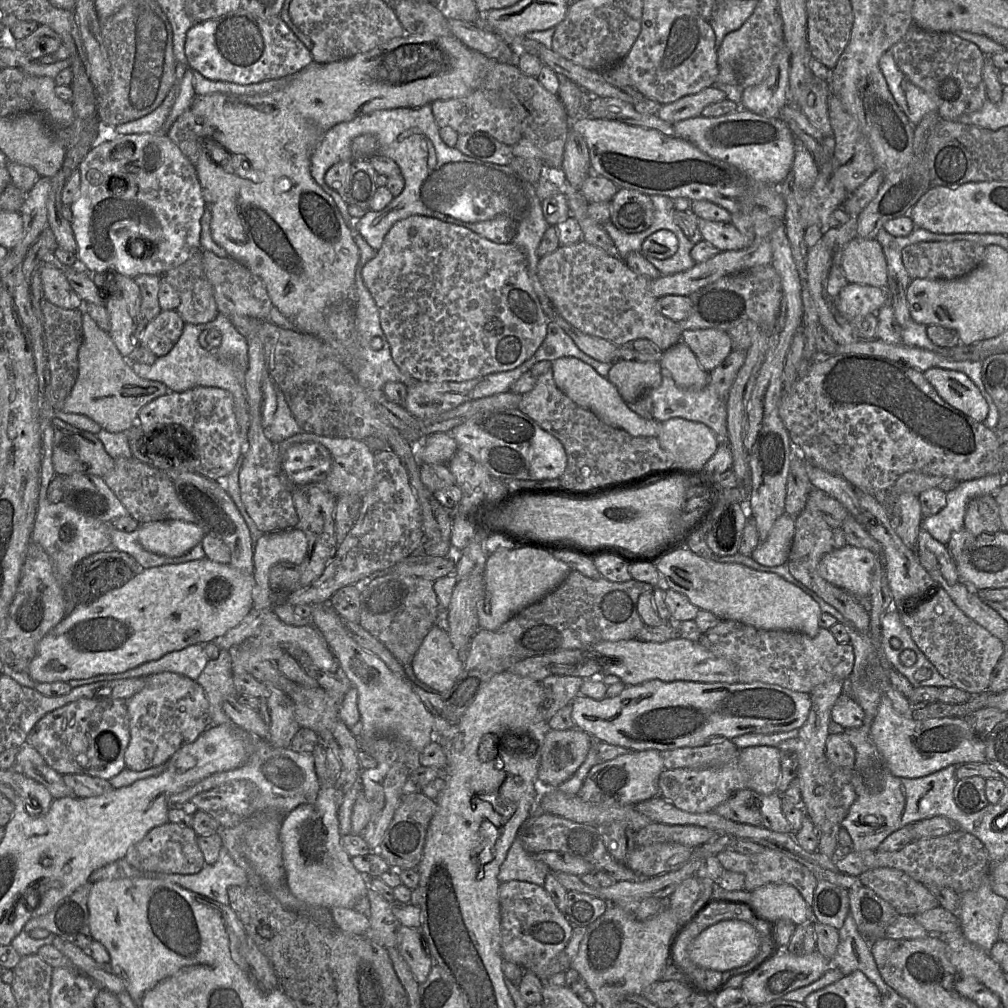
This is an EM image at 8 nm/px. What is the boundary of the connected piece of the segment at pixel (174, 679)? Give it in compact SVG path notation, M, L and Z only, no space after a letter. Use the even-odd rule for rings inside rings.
M161 672L147 676L145 687L127 699L130 742L125 765L143 771L166 764L184 745L194 742L210 726L209 702L203 688L185 676Z

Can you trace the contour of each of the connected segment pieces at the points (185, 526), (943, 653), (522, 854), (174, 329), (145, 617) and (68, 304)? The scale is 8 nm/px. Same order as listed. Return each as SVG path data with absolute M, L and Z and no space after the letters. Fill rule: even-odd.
M181 520L140 524L139 542L144 549L167 557L186 554L201 543L205 531L196 523Z
M936 589L929 601L917 605L911 612L897 612L916 645L943 677L972 695L988 691L992 671L1003 655L1004 643L960 610L944 589Z
M519 833L500 866L498 880L501 883L510 880L527 881L544 886L545 877L549 872L551 871L544 862L524 849Z
M162 310L147 323L140 346L146 347L157 357L168 354L182 335L185 322L176 310Z
M206 558L142 569L120 588L90 604L76 606L66 615L39 641L27 674L36 683L69 682L125 672L187 646L213 642L238 625L253 609L254 583L253 574Z
M46 261L40 269L44 298L64 309L82 309L84 301L69 284L65 274L52 261Z

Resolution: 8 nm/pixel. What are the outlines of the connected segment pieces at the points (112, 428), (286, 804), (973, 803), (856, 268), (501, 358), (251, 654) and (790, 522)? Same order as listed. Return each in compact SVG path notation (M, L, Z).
M85 311L82 314L82 322L83 341L78 352L78 376L61 411L65 413L83 414L98 423L102 429L109 432L127 432L136 424L141 408L152 400L169 393L170 389L161 382L139 377L133 371L131 362L125 359L119 352L109 333L100 328Z
M248 734L246 738L250 742L250 755L245 764L232 770L211 774L182 792L171 795L169 806L188 806L189 801L195 795L236 780L248 780L255 786L255 799L251 803L251 815L262 807L271 805L271 807L276 807L276 811L268 812L279 812L280 810L285 817L296 807L313 803L317 799L321 785L315 772L312 753L298 753L289 747L274 747L266 740L252 734Z
M972 776L957 781L953 799L958 808L966 813L975 813L989 804L985 795L985 780L981 776Z
M853 238L842 252L840 266L849 283L888 288L887 262L876 239Z
M412 215L394 224L382 247L361 271L362 280L379 310L380 324L389 343L391 356L400 371L419 382L463 382L476 377L510 371L530 359L543 343L550 319L545 315L528 274L528 261L517 245L497 244L456 224L434 217Z
M274 606L260 609L263 612L262 622L257 631L245 642L228 650L231 662L232 673L247 673L247 663L249 665L262 661L276 662L288 648L298 648L311 662L318 668L330 673L339 673L339 662L332 653L326 639L322 633L313 625L294 626L284 623L274 612Z
M783 513L774 523L767 539L760 542L751 557L763 566L786 564L795 534L795 518Z

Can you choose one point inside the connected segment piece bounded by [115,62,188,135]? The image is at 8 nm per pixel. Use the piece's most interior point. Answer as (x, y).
(153, 122)

